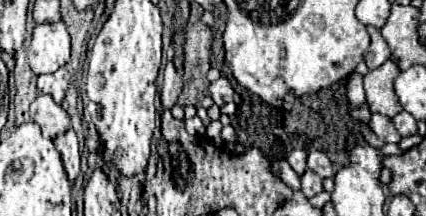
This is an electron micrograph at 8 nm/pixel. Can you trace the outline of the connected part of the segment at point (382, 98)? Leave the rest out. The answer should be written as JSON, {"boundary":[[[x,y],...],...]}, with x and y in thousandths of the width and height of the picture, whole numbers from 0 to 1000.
{"boundary":[[[908,282],[852,356],[862,486],[876,523],[927,542],[937,514],[946,514],[923,412],[923,375],[932,347],[937,347],[937,310],[923,282]]]}

